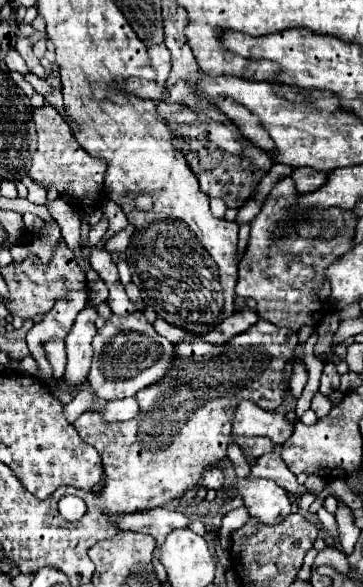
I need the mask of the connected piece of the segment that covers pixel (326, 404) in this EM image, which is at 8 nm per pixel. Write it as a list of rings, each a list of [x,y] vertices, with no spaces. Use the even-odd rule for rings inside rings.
[[[316,394],[316,396],[314,396],[314,400],[312,400],[312,410],[316,412],[316,416],[318,416],[318,418],[324,418],[324,416],[332,410],[332,404],[330,404],[330,400],[328,400],[328,398],[324,398],[324,396]]]

